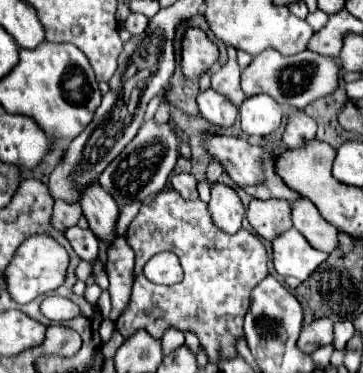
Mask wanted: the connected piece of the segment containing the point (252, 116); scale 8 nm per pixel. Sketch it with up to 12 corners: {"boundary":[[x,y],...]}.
{"boundary":[[266,94],[242,102],[246,134],[266,136],[280,126],[282,108]]}

